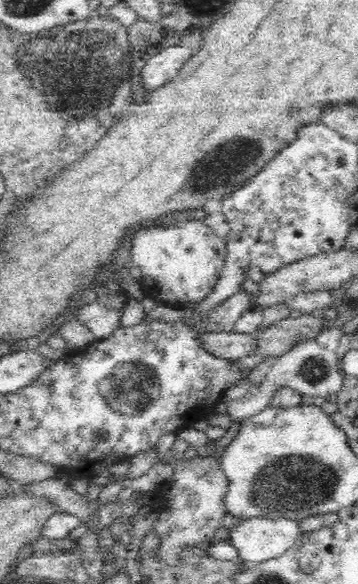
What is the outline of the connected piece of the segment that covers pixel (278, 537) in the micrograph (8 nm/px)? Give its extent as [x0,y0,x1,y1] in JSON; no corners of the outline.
[229,517,303,563]

